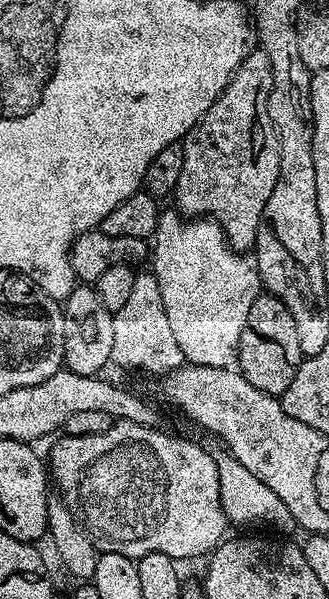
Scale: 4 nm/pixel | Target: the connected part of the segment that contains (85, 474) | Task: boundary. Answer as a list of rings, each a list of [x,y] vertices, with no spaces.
[[[117,422],[103,434],[91,434],[90,436],[62,435],[61,440],[54,439],[52,441],[54,444],[49,456],[47,452],[47,468],[51,473],[52,483],[59,493],[61,501],[67,506],[67,510],[71,510],[71,514],[75,514],[75,518],[83,526],[83,530],[93,540],[98,553],[110,552],[111,554],[123,554],[134,558],[140,558],[147,554],[167,554],[175,561],[184,562],[184,560],[191,559],[192,556],[208,557],[213,549],[226,539],[227,519],[223,506],[220,504],[219,470],[217,469],[216,459],[212,455],[209,457],[199,445],[188,444],[187,441],[180,440],[177,436],[168,436],[167,433],[160,432],[159,429],[160,427],[157,426]]]

